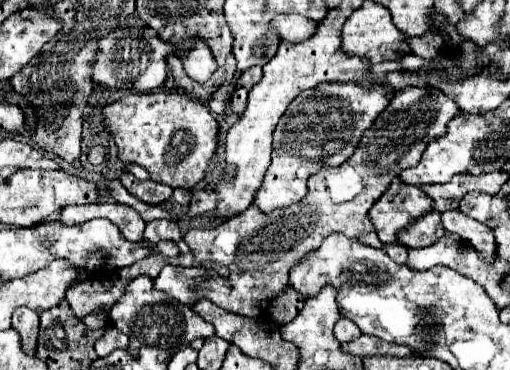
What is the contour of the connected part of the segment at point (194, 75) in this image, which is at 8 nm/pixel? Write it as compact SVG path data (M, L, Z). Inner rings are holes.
M199 41L193 49L183 53L183 67L185 67L185 73L191 75L191 79L205 83L217 69L217 63L211 55L211 49L203 41Z

